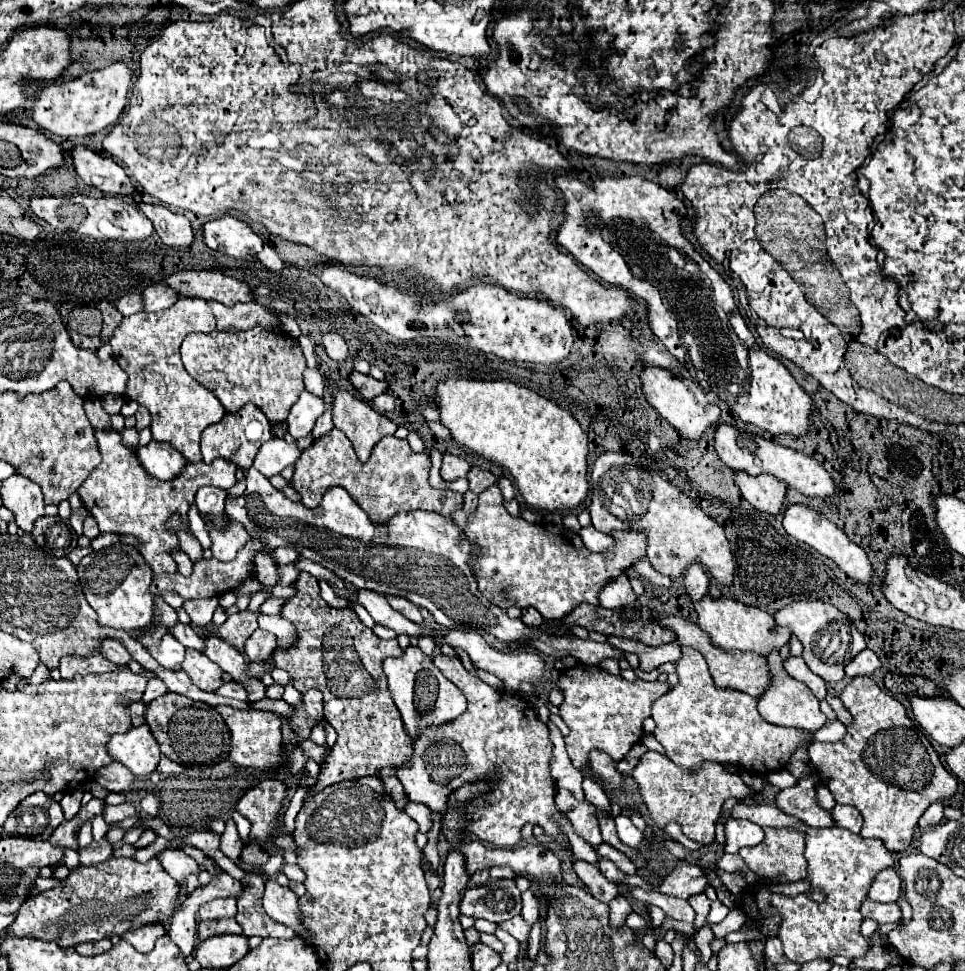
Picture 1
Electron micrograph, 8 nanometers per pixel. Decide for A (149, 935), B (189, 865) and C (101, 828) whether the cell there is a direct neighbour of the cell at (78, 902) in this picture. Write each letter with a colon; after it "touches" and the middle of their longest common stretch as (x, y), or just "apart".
A: touches (141, 926)
B: touches (165, 870)
C: apart

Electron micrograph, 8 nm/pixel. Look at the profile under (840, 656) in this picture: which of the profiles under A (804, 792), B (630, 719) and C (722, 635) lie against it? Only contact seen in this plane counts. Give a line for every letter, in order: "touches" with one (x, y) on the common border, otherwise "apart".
A: apart
B: apart
C: touches (781, 625)

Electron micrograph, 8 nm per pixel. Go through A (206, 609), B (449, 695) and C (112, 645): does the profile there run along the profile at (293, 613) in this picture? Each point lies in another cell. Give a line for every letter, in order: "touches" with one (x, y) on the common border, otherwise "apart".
A: apart
B: touches (391, 695)
C: apart

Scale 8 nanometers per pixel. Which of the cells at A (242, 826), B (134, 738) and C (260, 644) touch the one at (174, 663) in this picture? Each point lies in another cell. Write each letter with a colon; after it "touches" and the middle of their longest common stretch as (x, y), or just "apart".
A: apart
B: apart
C: apart

